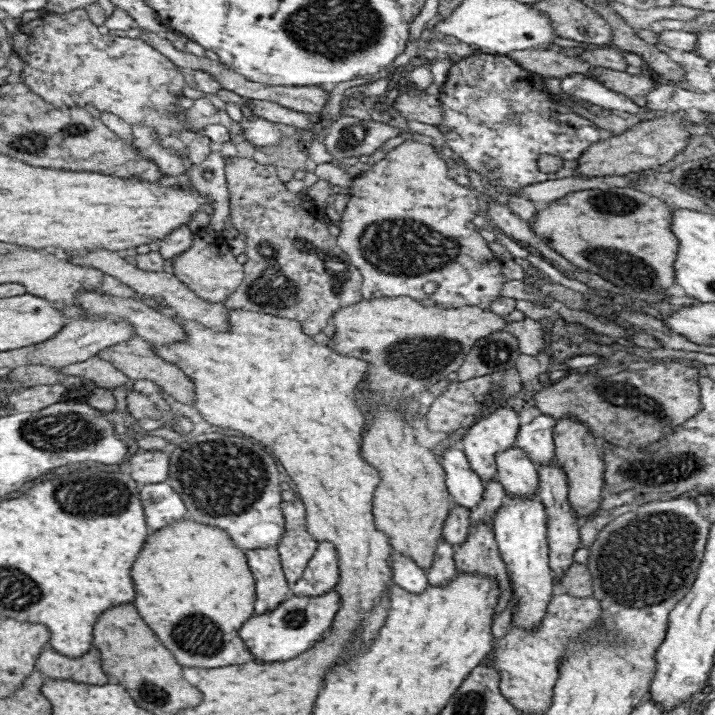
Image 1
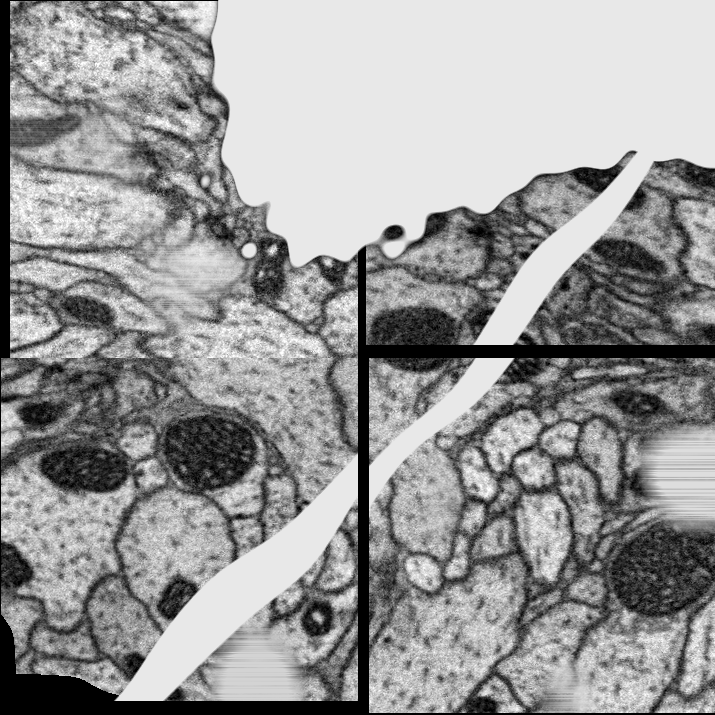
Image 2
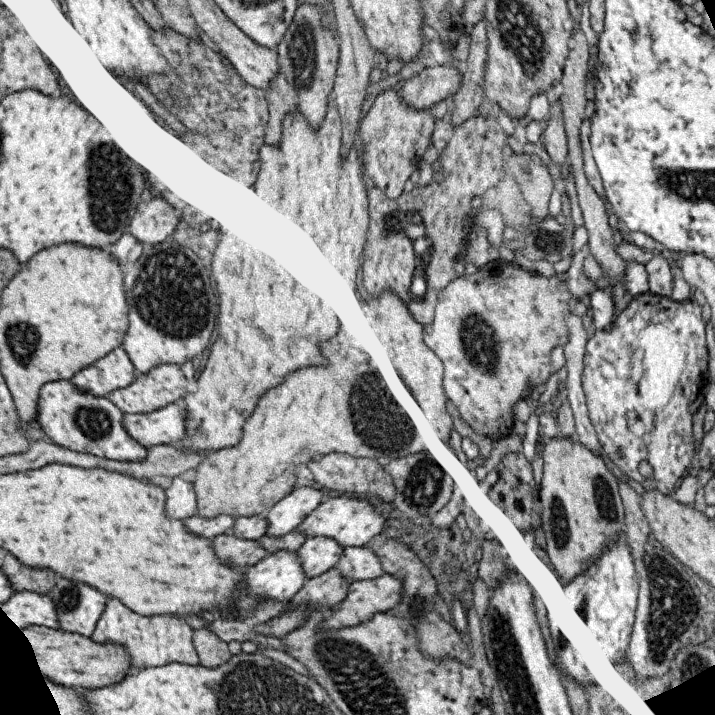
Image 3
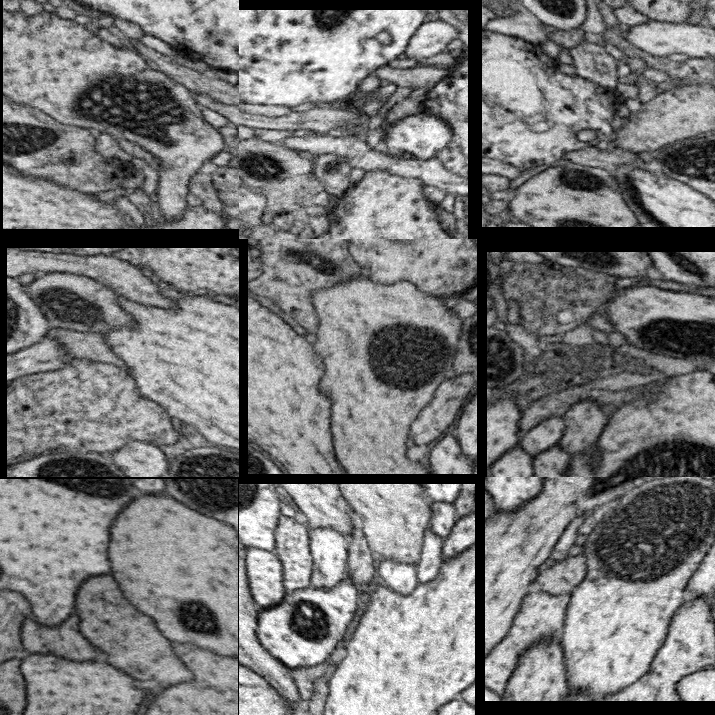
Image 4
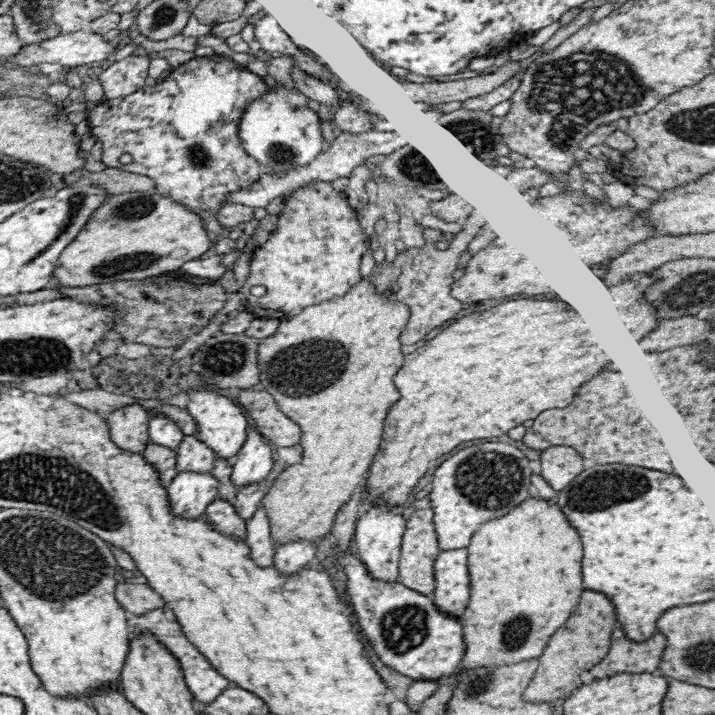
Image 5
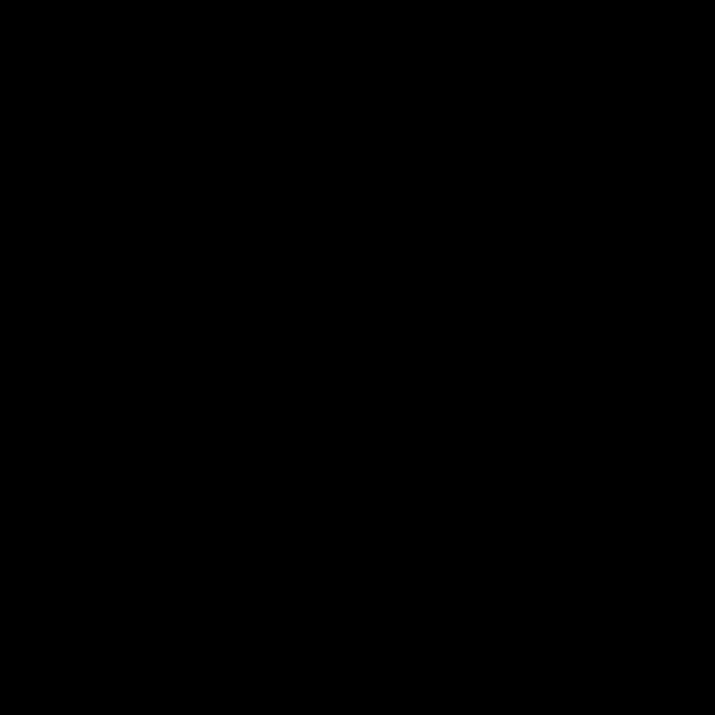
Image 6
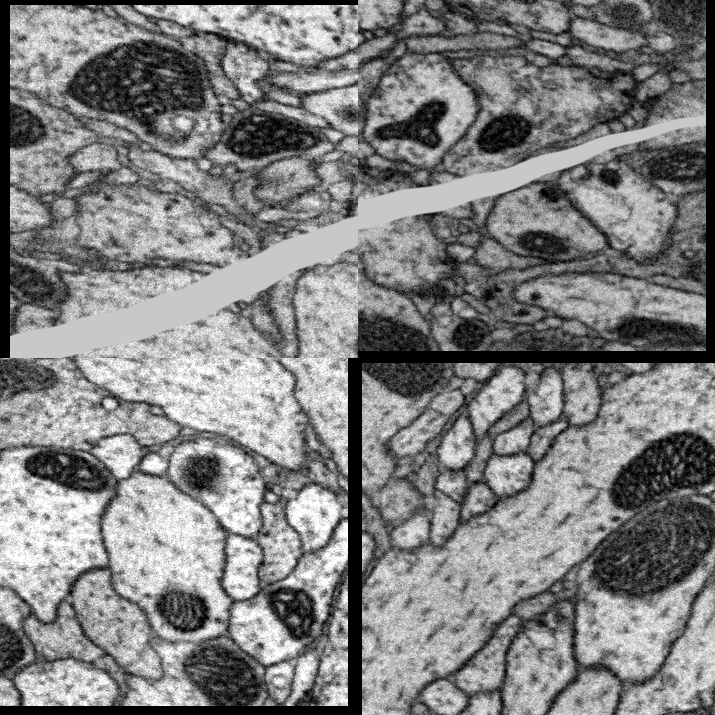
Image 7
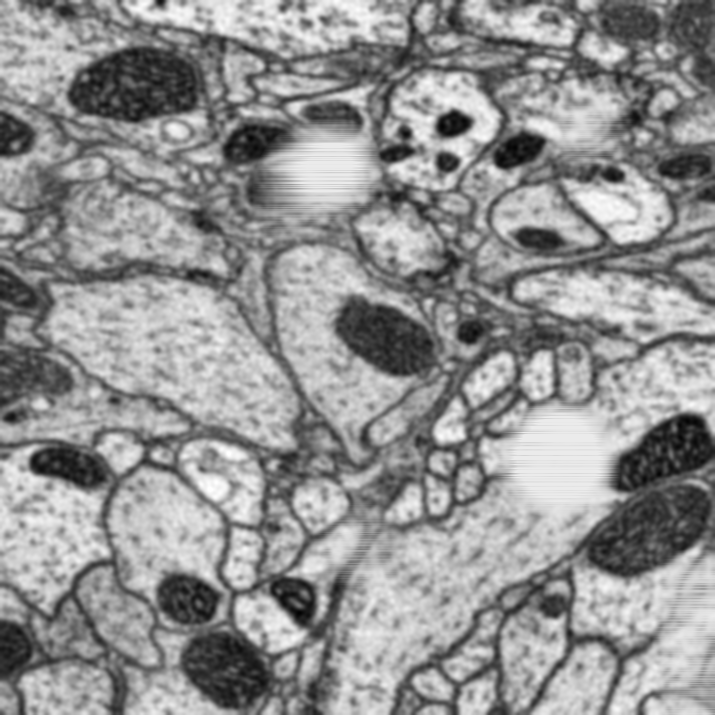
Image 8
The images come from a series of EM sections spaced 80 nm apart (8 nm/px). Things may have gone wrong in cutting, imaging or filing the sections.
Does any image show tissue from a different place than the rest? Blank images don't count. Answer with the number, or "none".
none

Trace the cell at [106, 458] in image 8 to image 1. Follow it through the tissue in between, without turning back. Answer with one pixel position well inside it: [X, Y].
[145, 467]

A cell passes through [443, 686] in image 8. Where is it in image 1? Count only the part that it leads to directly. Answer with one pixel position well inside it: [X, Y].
[477, 711]

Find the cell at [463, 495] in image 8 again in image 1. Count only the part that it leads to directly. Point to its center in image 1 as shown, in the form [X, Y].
[479, 554]

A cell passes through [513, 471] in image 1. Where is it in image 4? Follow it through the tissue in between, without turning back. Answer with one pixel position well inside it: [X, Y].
[514, 468]

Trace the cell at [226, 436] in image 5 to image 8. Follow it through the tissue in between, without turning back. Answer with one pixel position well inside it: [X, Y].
[497, 373]

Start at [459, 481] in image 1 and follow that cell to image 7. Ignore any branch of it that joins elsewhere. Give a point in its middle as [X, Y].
[456, 448]

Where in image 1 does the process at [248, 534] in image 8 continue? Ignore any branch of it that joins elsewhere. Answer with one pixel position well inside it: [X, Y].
[271, 588]

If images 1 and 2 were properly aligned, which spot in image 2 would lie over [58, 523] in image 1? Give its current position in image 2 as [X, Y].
[50, 501]

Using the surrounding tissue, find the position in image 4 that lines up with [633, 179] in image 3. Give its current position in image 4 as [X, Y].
[298, 78]

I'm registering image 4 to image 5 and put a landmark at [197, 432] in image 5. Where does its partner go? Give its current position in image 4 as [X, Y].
[509, 433]

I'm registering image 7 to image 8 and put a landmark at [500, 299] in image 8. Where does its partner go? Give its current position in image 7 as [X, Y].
[493, 301]

